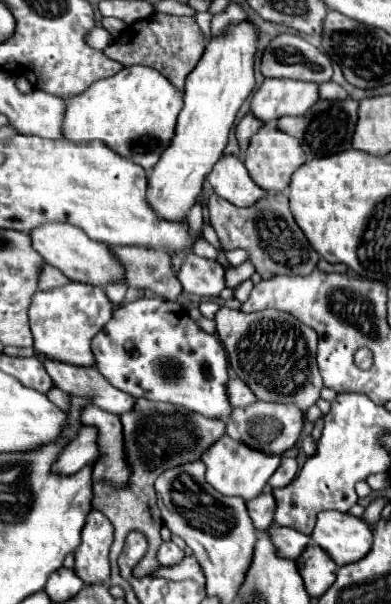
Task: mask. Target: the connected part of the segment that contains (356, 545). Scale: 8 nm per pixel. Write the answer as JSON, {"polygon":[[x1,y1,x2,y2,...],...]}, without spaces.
{"polygon":[[322,511,312,533,312,541,320,545,338,567,362,559,372,547,368,525,340,511]]}

